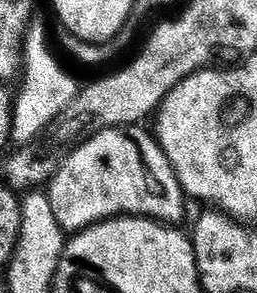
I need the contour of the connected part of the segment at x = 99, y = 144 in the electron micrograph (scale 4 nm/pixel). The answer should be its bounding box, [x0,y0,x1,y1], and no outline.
[49,127,188,235]

